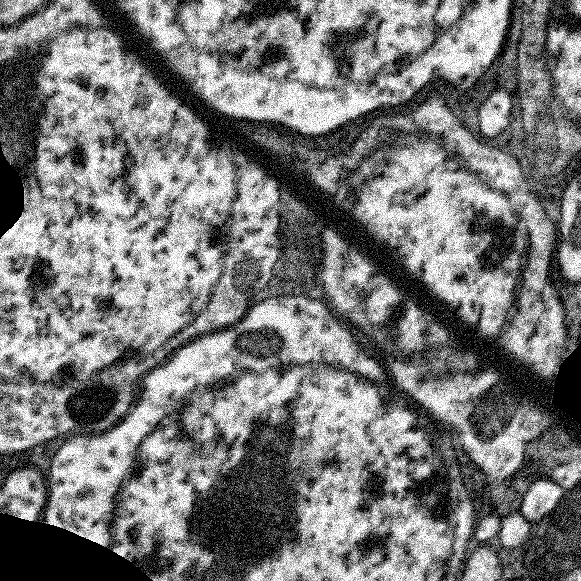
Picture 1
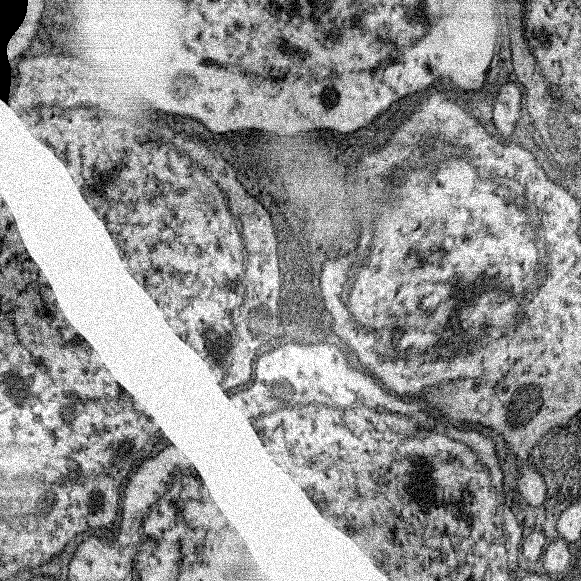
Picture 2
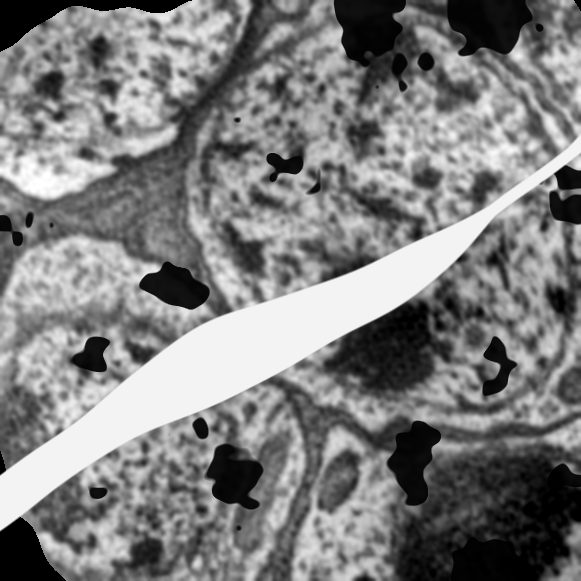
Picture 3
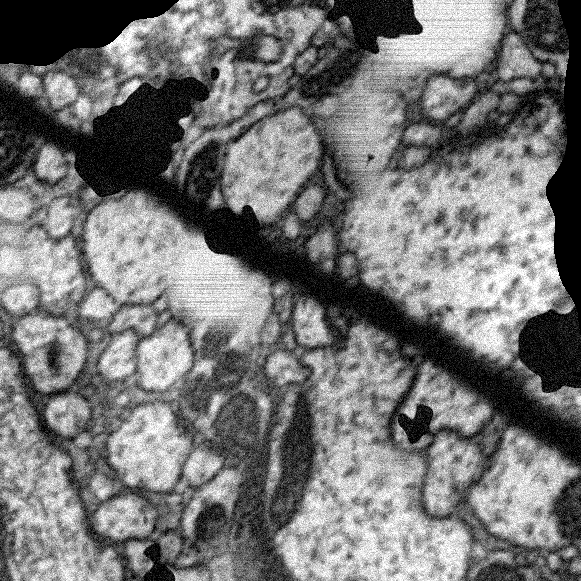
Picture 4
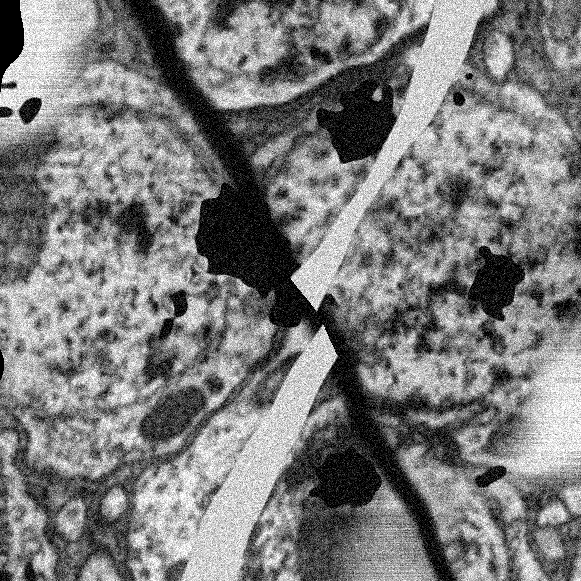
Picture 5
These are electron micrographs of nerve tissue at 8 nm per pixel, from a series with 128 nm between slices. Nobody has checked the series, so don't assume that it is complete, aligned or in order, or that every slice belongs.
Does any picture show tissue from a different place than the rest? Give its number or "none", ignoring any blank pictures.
4

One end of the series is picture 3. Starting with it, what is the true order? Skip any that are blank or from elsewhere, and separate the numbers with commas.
3, 5, 1, 2

